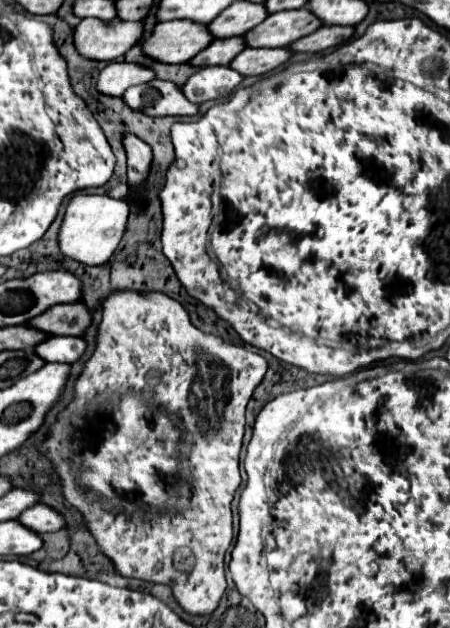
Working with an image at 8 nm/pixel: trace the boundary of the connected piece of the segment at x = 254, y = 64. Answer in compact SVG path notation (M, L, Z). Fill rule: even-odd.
M246 47L236 59L232 59L232 67L236 71L242 71L242 75L264 75L280 65L284 65L292 57L292 51L288 47L276 49L276 47L262 47L262 49L252 49Z

